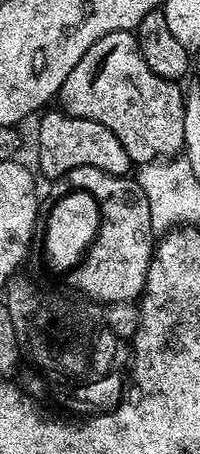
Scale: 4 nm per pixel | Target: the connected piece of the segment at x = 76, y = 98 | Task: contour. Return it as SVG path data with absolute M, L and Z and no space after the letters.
M115 30L102 40L90 44L86 56L74 64L74 72L66 76L58 95L59 105L64 113L78 116L86 120L94 120L98 124L106 124L114 136L118 136L118 144L126 148L133 164L143 164L157 160L167 160L179 155L184 149L184 95L183 89L175 81L163 79L155 75L147 66L139 50L137 35L131 30Z

